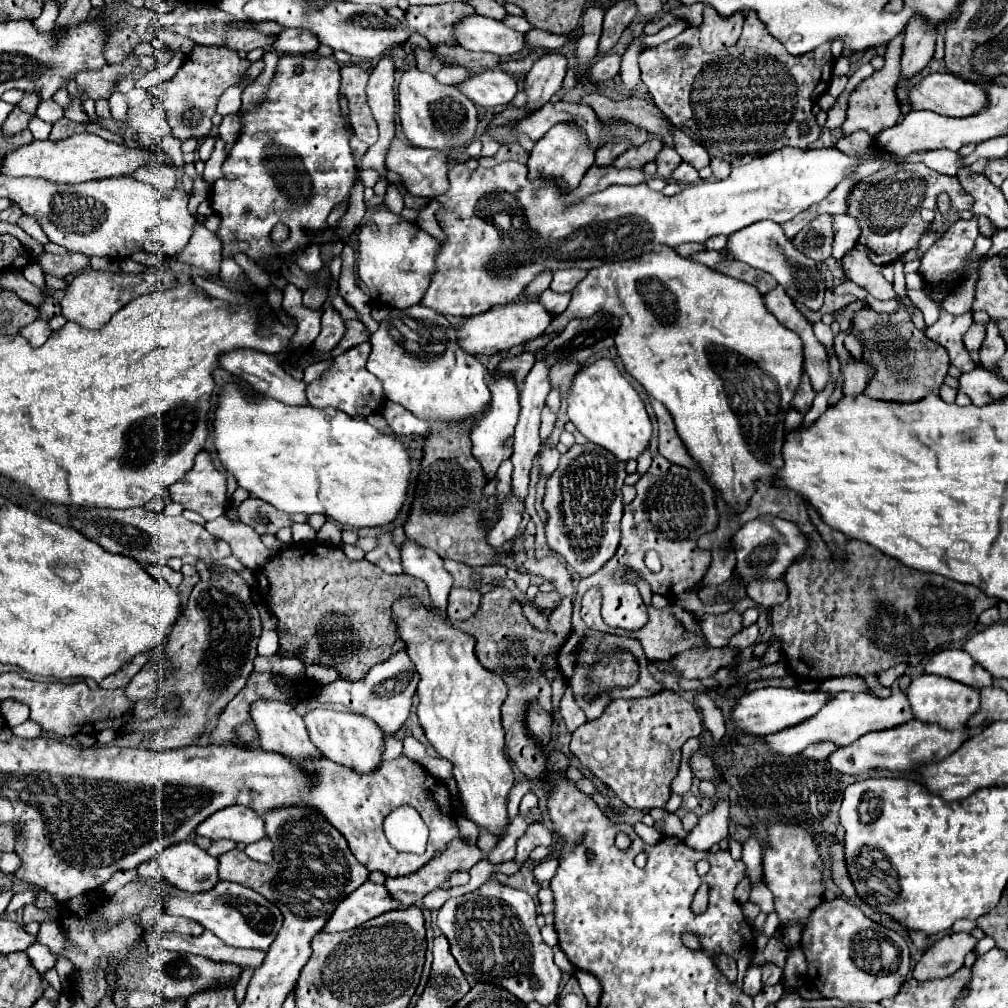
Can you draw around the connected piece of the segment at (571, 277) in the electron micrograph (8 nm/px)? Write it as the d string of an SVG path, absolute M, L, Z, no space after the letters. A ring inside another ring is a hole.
M556 270L550 284L550 290L572 292L576 282L580 282L584 276L586 276L584 270Z

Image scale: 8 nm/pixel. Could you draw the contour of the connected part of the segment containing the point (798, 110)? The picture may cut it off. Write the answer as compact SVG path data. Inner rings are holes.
M752 12L746 14L740 40L728 50L708 54L700 48L699 37L699 28L687 27L676 38L656 48L644 50L638 62L642 82L648 86L652 102L666 114L666 118L676 128L684 130L690 138L696 138L696 142L700 142L708 150L714 178L718 180L728 178L732 168L748 164L750 160L764 156L776 148L782 146L808 148L818 138L822 128L816 124L816 118L812 116L812 104L816 104L816 100L828 90L828 82L832 76L832 52L828 42L824 42L822 46L818 46L808 54L792 56L784 50L780 40L768 34L768 28ZM678 46L688 46L690 48L688 56L684 58L676 56L674 48ZM802 124L806 124L806 132L800 130Z

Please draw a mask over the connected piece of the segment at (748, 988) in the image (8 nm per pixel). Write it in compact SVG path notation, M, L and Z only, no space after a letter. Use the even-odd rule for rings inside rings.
M750 968L746 972L746 976L744 976L744 988L742 990L748 996L756 996L760 992L760 988L762 988L762 984L760 984L760 968Z

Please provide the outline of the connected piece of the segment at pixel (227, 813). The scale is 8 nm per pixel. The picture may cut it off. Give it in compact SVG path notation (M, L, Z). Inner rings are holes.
M230 806L212 814L212 818L206 818L196 828L196 834L208 836L212 840L228 838L234 842L252 844L264 838L264 820L246 806Z

